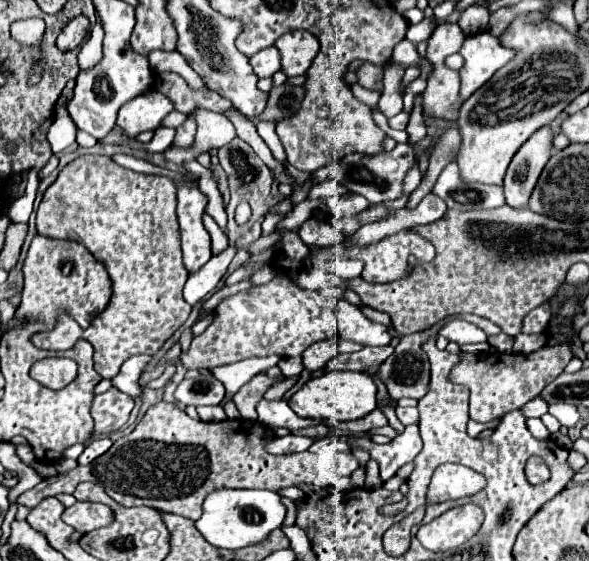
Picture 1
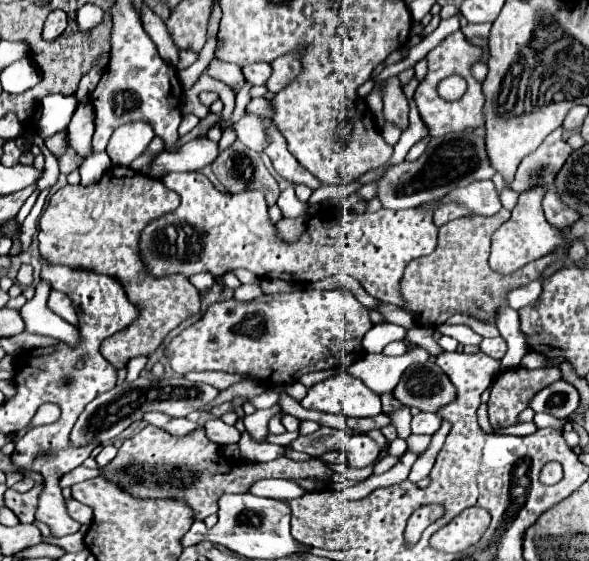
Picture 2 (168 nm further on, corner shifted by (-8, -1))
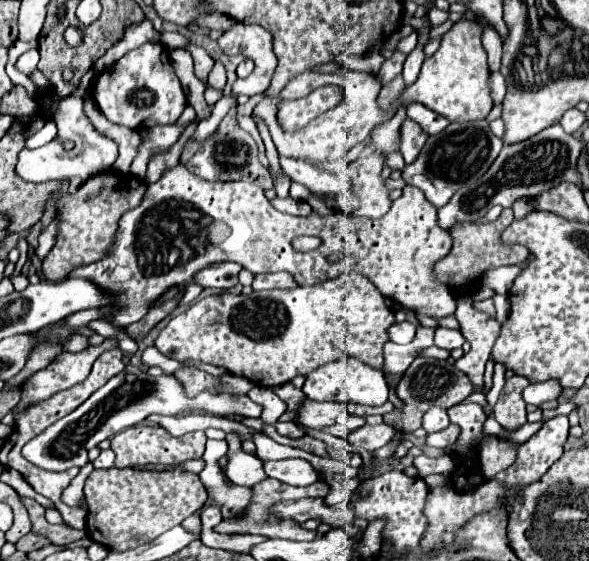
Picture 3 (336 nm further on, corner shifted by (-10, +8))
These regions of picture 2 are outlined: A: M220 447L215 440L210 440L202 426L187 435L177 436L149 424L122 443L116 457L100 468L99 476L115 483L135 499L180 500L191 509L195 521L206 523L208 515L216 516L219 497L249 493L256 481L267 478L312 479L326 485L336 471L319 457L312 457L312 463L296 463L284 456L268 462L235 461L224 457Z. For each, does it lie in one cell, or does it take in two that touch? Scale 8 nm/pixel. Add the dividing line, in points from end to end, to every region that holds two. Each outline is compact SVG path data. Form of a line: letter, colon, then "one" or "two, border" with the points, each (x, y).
A: one

